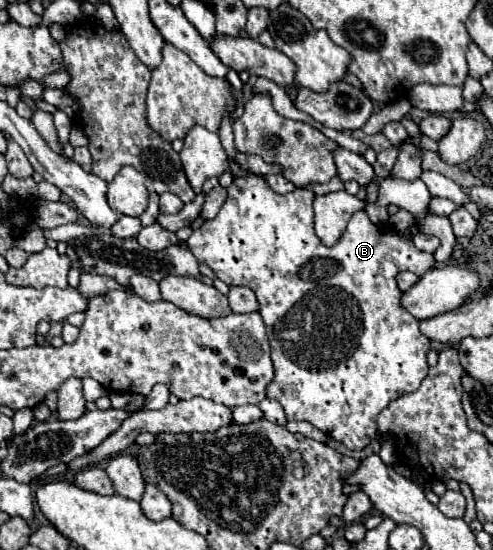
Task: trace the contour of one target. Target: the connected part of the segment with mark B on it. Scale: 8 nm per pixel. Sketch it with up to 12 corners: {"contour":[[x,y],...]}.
{"contour":[[237,177],[187,239],[255,291],[267,397],[345,447],[425,379],[433,253]]}

